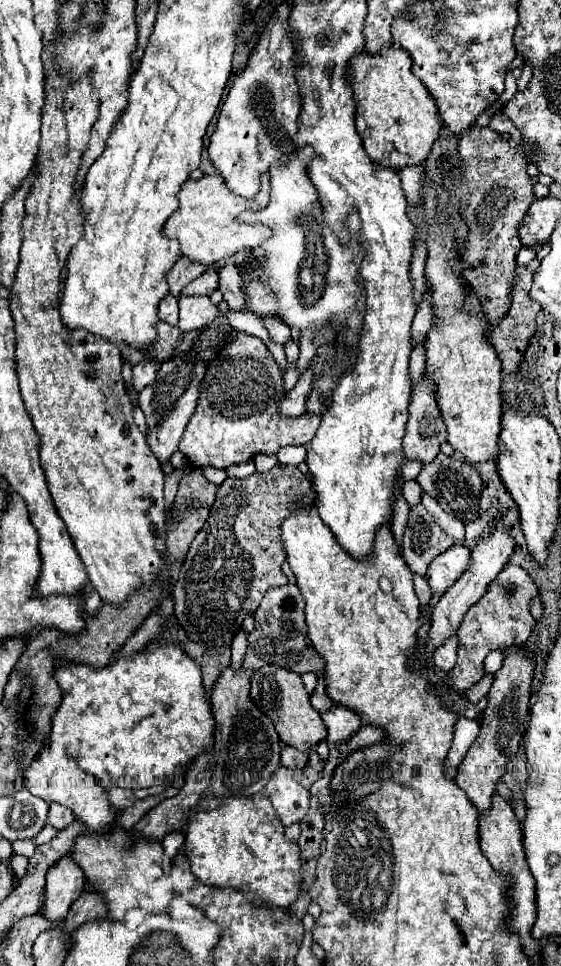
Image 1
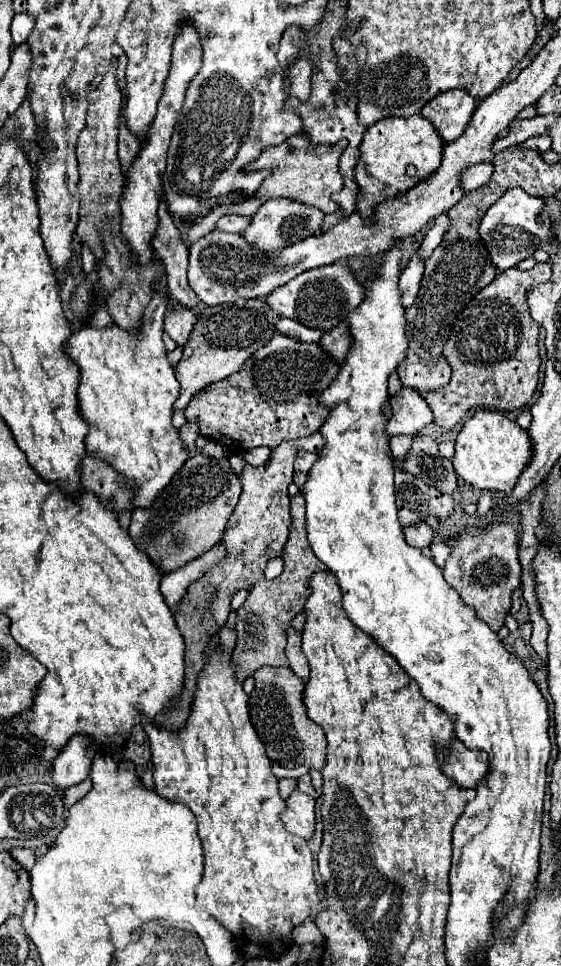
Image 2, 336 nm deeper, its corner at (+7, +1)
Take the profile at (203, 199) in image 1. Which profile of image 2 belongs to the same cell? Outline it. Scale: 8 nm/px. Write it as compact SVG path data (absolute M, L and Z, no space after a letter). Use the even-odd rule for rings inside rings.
M297 133L291 139L283 141L281 145L271 145L265 147L259 159L249 165L251 171L271 167L273 173L269 173L261 185L261 189L253 197L263 197L267 199L277 199L277 197L289 197L301 203L311 203L325 213L335 213L339 211L339 205L331 199L333 193L339 193L343 187L343 175L339 171L339 157L343 149L347 147L347 141L339 141L335 145L317 145L311 147L311 141L307 139L305 133Z

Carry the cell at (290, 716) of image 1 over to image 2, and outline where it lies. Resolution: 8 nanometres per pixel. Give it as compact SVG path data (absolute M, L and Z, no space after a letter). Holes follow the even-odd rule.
M261 667L255 675L255 689L249 695L251 723L265 743L267 757L283 767L305 765L309 769L325 767L325 733L307 717L303 707L305 683L289 667Z

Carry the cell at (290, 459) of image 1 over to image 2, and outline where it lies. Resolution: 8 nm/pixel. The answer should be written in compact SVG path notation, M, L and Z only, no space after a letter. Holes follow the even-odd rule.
M299 451L299 455L297 455L297 459L295 459L295 463L293 463L293 469L295 469L295 473L297 471L303 471L303 473L307 473L313 465L315 465L315 461L317 461L319 457L315 455L315 453L307 453L307 451Z

